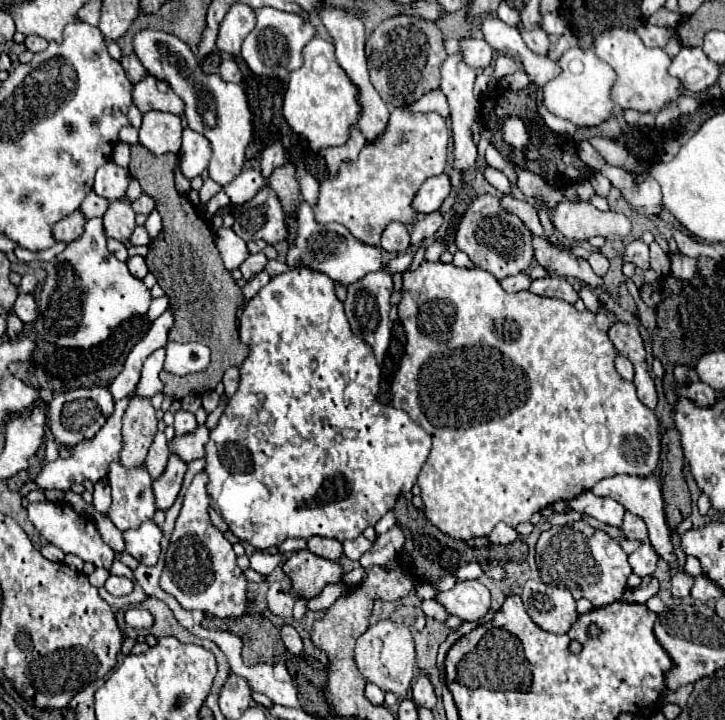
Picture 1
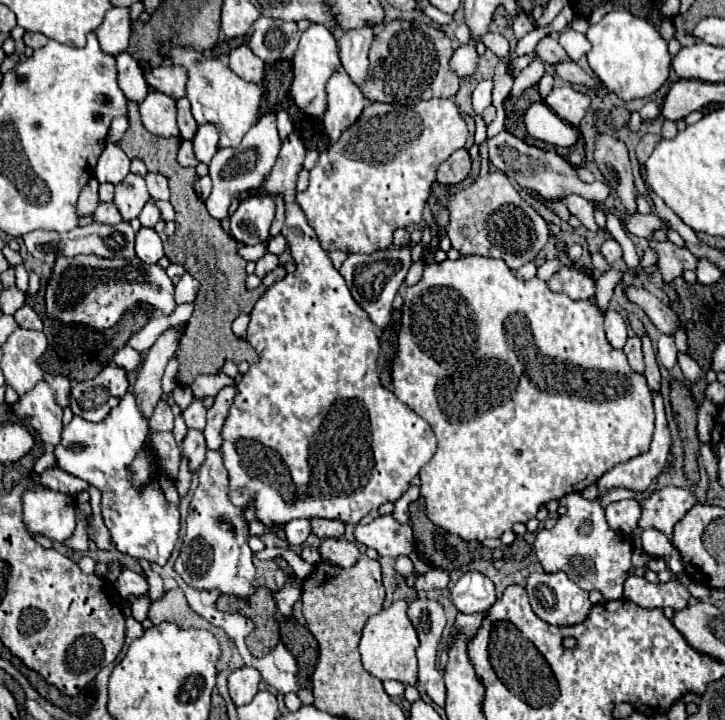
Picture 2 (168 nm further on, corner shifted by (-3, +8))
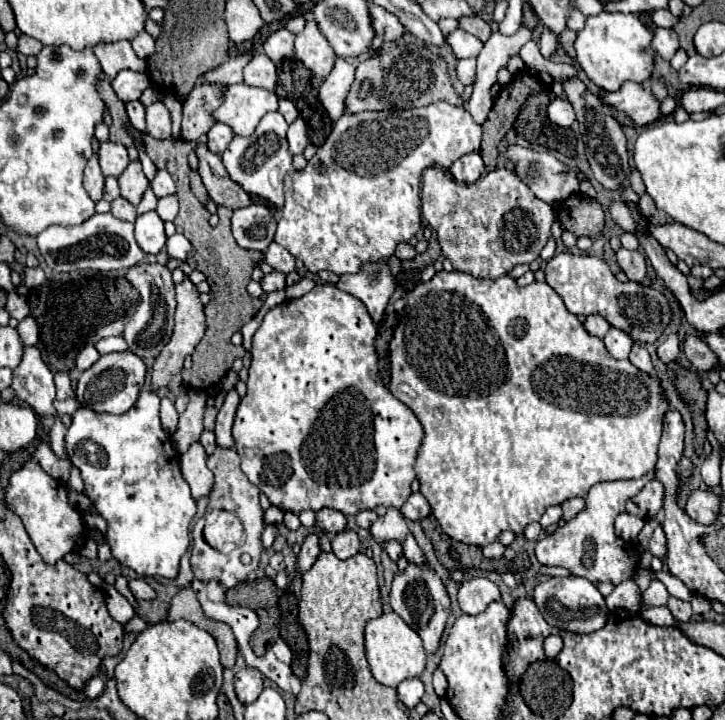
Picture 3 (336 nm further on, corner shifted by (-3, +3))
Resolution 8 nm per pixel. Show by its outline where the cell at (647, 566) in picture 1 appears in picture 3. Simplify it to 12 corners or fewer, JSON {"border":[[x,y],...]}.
{"border":[[657,527],[649,551],[651,555],[663,559],[667,553],[663,527]]}

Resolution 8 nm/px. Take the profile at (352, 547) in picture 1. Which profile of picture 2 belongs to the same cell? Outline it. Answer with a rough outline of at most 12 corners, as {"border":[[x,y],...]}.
{"border":[[379,516],[355,540],[383,556],[413,552],[411,526]]}

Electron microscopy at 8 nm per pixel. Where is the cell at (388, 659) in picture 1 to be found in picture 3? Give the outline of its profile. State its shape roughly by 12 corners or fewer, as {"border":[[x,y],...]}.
{"border":[[393,611],[367,623],[373,677],[397,687],[419,677],[421,637]]}

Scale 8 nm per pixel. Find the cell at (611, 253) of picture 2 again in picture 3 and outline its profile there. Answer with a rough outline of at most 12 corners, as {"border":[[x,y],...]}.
{"border":[[619,249],[617,263],[629,281],[643,281],[641,251]]}

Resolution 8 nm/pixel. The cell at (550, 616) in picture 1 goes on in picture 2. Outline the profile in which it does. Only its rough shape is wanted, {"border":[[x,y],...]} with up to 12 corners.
{"border":[[531,572],[533,612],[573,626],[591,610],[589,594],[565,572]]}

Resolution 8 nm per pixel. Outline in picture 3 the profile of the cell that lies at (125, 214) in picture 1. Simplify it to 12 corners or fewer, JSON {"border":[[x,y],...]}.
{"border":[[141,161],[119,175],[121,197],[137,205],[147,189]]}

